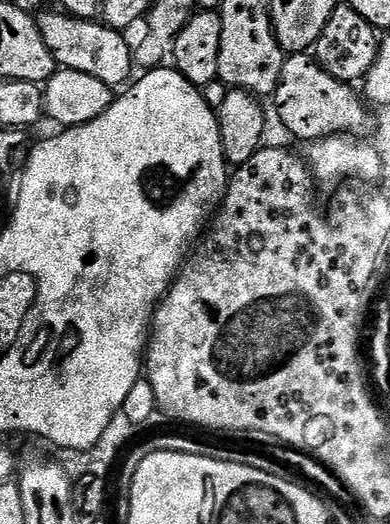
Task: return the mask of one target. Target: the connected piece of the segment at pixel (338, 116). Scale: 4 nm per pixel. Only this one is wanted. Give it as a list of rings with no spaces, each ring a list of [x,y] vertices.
[[[292,54],[284,61],[274,93],[276,112],[285,130],[303,142],[325,140],[328,136],[360,134],[368,122],[370,124],[370,108],[361,93],[354,89],[352,84],[344,84],[326,74],[326,70],[322,70],[311,55]]]

